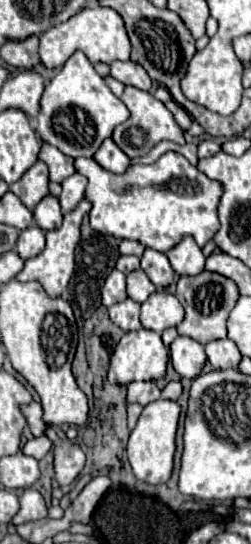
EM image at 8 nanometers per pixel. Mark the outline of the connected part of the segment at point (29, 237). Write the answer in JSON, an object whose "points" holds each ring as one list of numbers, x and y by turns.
{"points":[[38,225,28,227,26,231,20,233,16,251,22,259,32,259,44,251,44,231]]}

